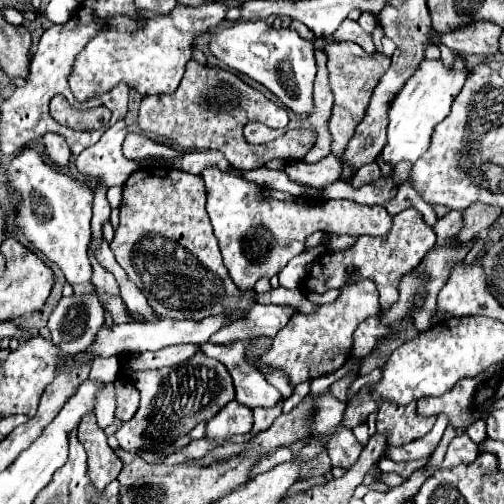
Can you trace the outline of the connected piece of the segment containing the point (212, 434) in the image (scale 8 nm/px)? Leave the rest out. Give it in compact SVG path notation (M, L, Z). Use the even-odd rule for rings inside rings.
M235 399L227 403L209 423L207 423L207 437L223 441L229 435L249 433L253 427L253 413L249 407L241 407Z

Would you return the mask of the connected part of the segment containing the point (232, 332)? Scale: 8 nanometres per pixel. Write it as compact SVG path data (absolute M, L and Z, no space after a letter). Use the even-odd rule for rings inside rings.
M259 305L249 311L247 318L238 319L222 327L214 333L209 342L213 344L227 344L236 340L245 340L256 336L273 338L281 327L297 313L299 309L293 305Z

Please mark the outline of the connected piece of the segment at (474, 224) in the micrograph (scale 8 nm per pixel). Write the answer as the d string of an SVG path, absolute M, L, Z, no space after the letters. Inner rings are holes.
M473 203L463 211L463 231L459 233L459 241L469 241L477 237L481 231L487 231L495 219L499 219L501 209L495 209L485 203Z

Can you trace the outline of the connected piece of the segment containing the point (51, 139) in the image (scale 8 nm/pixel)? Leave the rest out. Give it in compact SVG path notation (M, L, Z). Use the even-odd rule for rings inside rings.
M45 135L43 137L43 143L45 143L45 149L47 149L47 155L49 159L55 163L55 165L61 165L65 167L71 159L71 151L69 151L69 145L65 143L65 137L63 135Z

